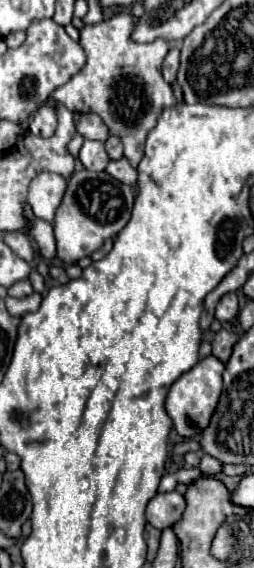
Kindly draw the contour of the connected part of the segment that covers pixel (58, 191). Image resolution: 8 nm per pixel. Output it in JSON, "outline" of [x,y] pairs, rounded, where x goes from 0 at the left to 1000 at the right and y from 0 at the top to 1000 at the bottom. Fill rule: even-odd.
{"outline":[[[157,303],[110,327],[110,359],[126,363],[142,384],[205,391],[213,373],[252,345],[260,317],[236,306]]]}

